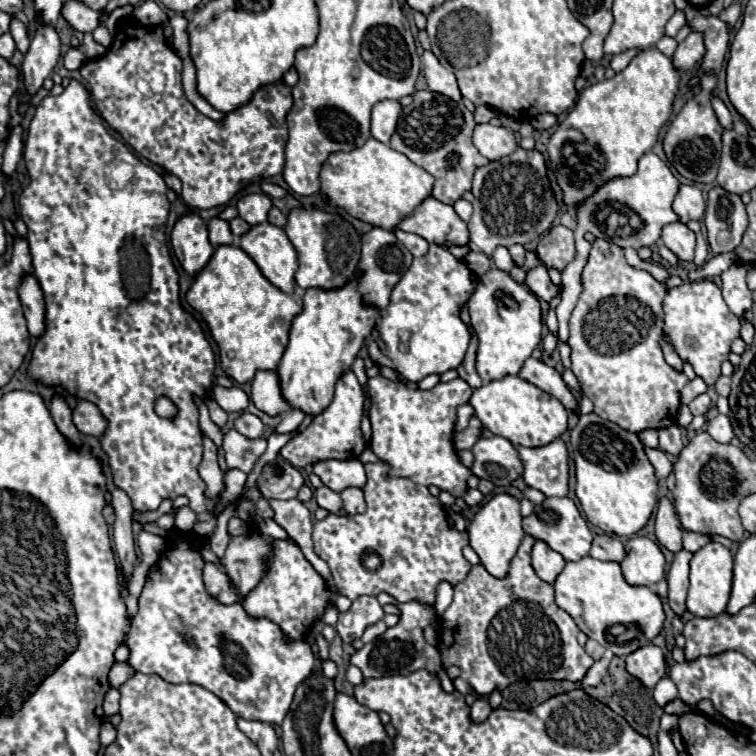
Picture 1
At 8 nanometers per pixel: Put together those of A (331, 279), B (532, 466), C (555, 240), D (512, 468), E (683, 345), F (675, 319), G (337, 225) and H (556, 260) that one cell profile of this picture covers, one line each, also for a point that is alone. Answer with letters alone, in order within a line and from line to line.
A G
B
C H
D
E F

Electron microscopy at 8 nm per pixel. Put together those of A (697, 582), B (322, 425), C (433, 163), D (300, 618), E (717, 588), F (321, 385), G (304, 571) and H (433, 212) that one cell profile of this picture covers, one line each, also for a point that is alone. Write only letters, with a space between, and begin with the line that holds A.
A E
B
C
D G
F
H

